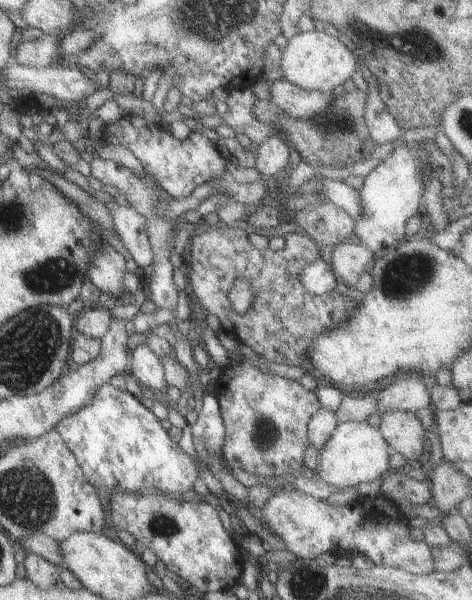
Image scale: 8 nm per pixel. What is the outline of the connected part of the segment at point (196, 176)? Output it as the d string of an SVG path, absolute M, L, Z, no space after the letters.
M124 115L117 121L109 122L102 129L102 138L94 139L87 134L86 150L98 155L96 148L100 143L121 145L140 161L148 175L166 194L172 198L187 197L194 189L215 178L228 178L226 160L217 152L214 143L206 135L192 132L188 139L180 141L170 135L160 124L145 121L138 115Z

